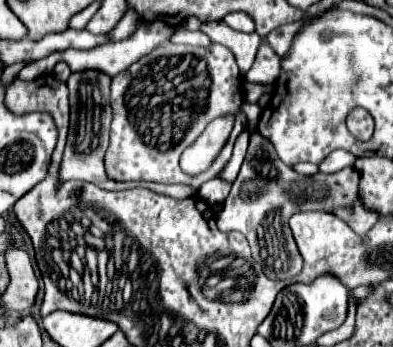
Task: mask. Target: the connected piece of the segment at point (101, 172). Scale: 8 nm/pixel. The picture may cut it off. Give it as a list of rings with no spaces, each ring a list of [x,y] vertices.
[[[87,69],[71,73],[67,79],[69,85],[69,101],[71,101],[71,125],[67,147],[61,161],[61,179],[81,179],[91,181],[101,189],[131,189],[133,181],[119,183],[111,181],[103,167],[103,155],[107,153],[107,143],[111,135],[111,77],[107,73]]]

